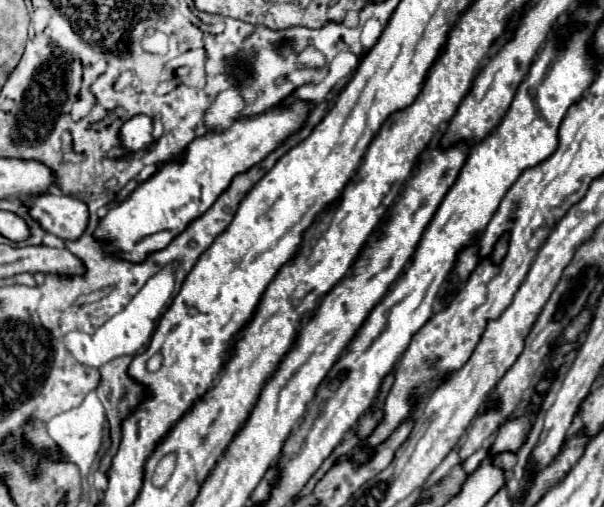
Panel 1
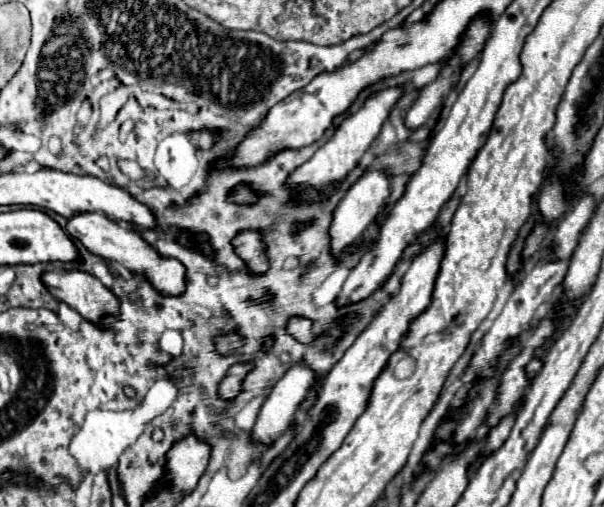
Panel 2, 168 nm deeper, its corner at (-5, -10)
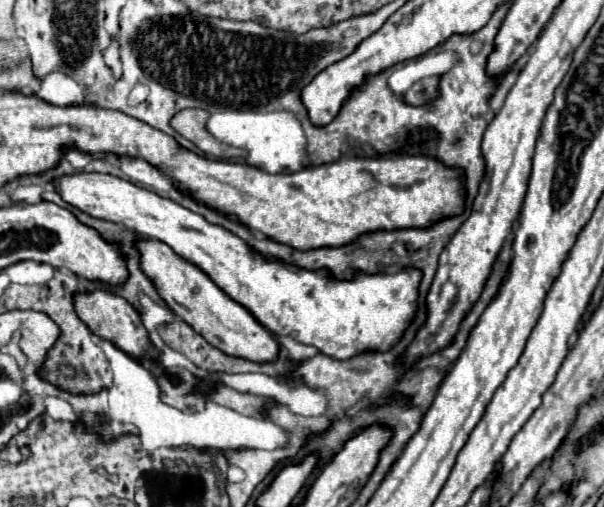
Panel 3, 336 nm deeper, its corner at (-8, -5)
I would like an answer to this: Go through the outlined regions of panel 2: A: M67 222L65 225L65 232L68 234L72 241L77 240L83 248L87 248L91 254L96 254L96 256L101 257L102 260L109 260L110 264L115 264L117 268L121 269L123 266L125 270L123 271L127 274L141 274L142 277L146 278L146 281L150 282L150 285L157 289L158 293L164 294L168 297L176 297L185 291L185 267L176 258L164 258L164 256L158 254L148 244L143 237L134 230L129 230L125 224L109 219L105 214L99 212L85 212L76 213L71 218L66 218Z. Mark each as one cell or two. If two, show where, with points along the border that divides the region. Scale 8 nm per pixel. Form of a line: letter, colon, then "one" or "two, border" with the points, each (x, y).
A: one

